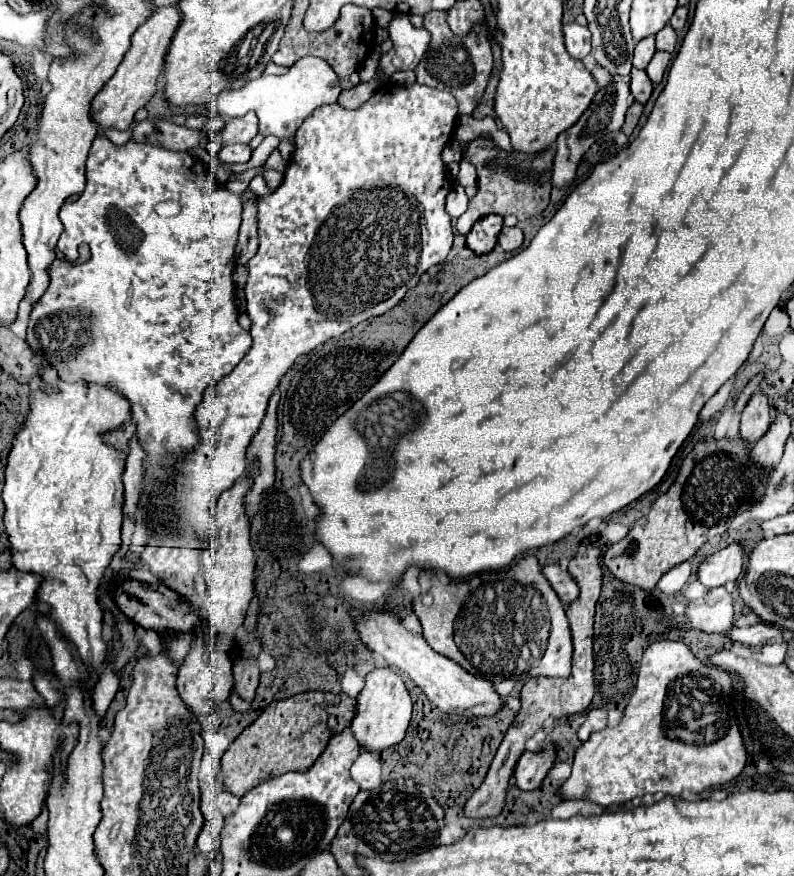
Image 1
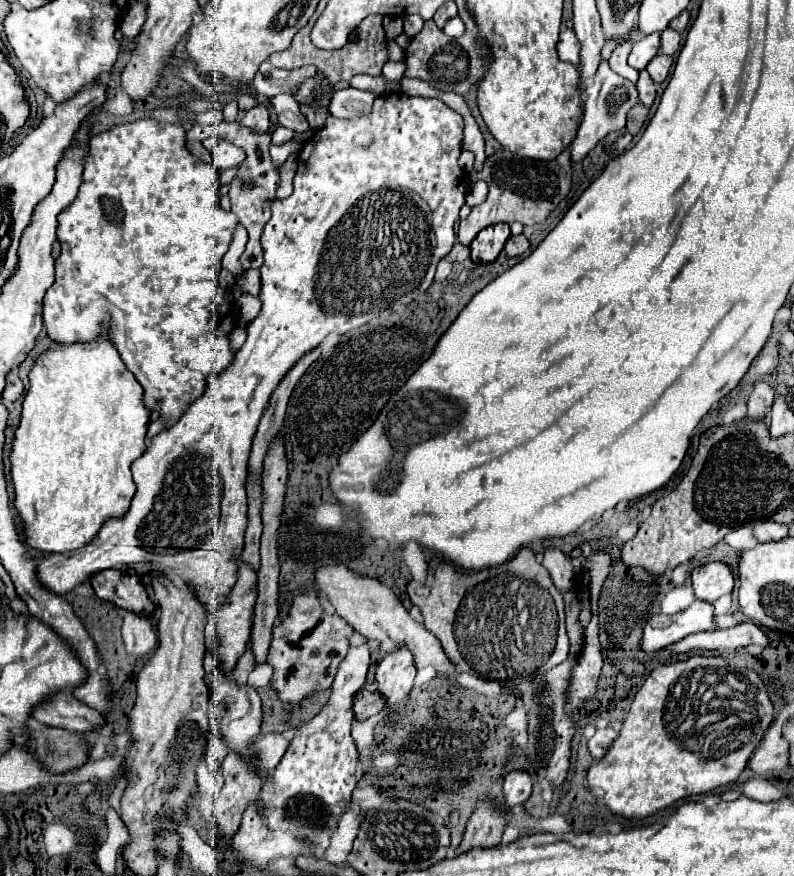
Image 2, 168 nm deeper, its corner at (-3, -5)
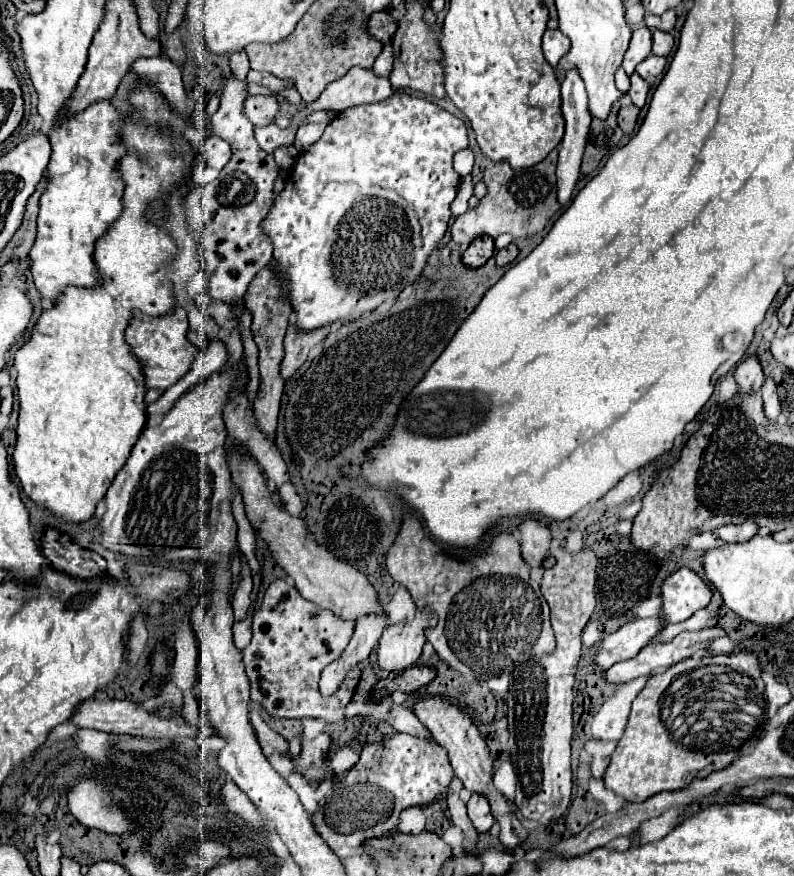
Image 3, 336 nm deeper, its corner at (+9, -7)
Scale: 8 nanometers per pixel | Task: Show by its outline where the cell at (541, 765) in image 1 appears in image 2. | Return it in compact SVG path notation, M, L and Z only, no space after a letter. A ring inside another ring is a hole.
M510 771L504 777L504 799L506 805L524 803L532 793L532 775L528 771Z

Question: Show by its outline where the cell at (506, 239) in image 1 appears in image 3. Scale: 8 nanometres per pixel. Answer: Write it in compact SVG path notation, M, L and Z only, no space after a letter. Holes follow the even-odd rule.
M510 243L506 249L502 249L502 251L496 253L496 263L498 263L500 267L502 267L502 265L508 265L508 263L512 263L512 261L516 259L516 255L518 255L518 249L516 249L514 243Z

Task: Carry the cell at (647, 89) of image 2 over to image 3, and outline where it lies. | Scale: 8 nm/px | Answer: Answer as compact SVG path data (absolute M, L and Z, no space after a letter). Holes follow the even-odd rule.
M634 73L630 79L632 79L632 87L630 87L628 95L630 95L630 99L632 99L632 103L634 103L636 107L644 107L650 85L648 85L648 83L638 75L638 73Z

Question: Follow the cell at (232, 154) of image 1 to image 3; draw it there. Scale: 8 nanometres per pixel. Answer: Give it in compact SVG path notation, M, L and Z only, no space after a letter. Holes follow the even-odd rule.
M212 135L212 137L208 137L204 141L200 153L202 153L202 157L204 157L208 167L222 169L228 163L228 159L230 159L230 145L224 139Z

